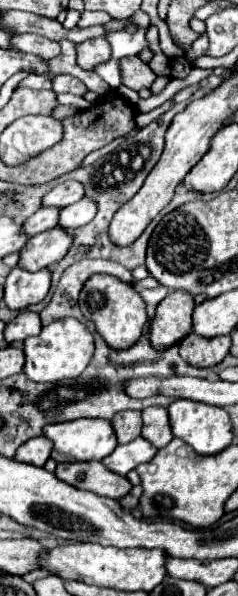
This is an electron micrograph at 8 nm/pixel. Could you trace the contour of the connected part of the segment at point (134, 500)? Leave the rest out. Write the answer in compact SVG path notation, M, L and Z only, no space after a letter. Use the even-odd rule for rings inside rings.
M134 487L126 497L122 497L118 503L126 509L126 511L130 511L130 509L134 509L136 505L138 505L138 499L140 499L140 493L142 493L142 487Z

